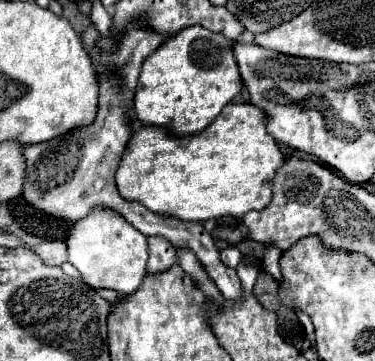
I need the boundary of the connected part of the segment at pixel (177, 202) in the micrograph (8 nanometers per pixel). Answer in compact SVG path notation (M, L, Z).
M247 102L227 104L219 116L199 134L175 136L159 126L143 126L127 142L119 172L115 174L119 192L127 200L143 202L151 212L169 214L181 220L205 222L209 218L235 216L243 218L251 210L263 210L273 196L273 178L285 164L277 142L267 132L267 114Z

